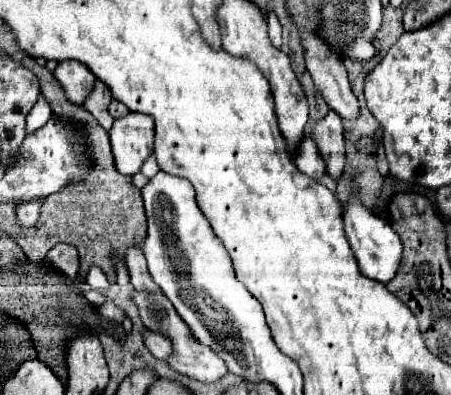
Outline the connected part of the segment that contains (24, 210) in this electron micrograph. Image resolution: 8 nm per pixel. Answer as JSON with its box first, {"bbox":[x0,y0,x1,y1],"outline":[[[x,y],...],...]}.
{"bbox":[17,201,41,229],"outline":[[[29,201],[29,203],[21,203],[17,207],[17,225],[21,229],[29,229],[37,223],[37,217],[39,217],[39,207],[41,207],[41,201]]]}

